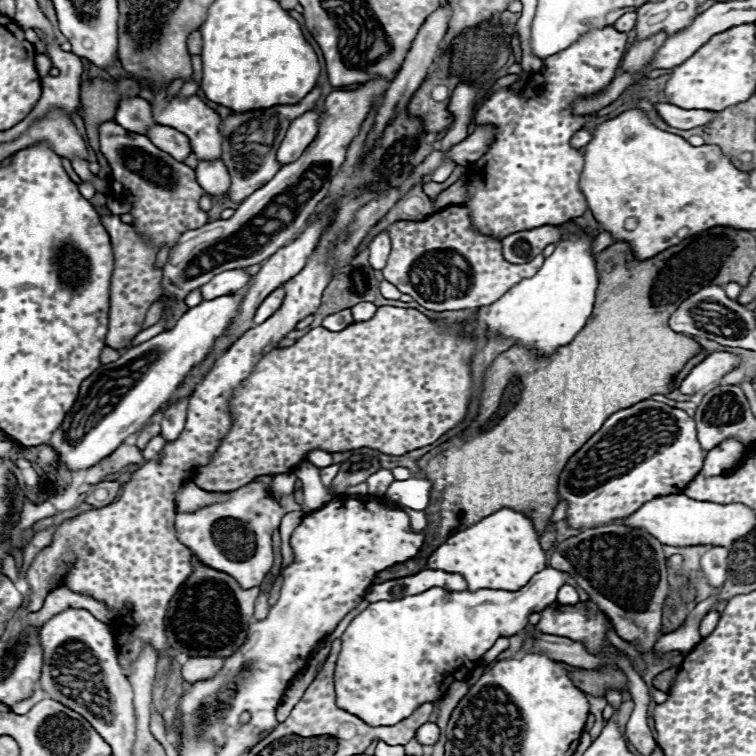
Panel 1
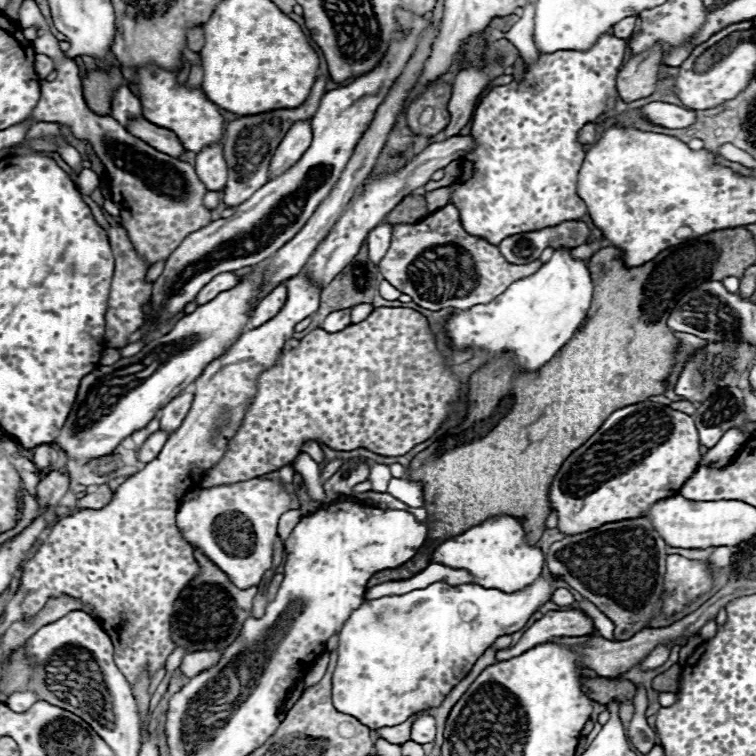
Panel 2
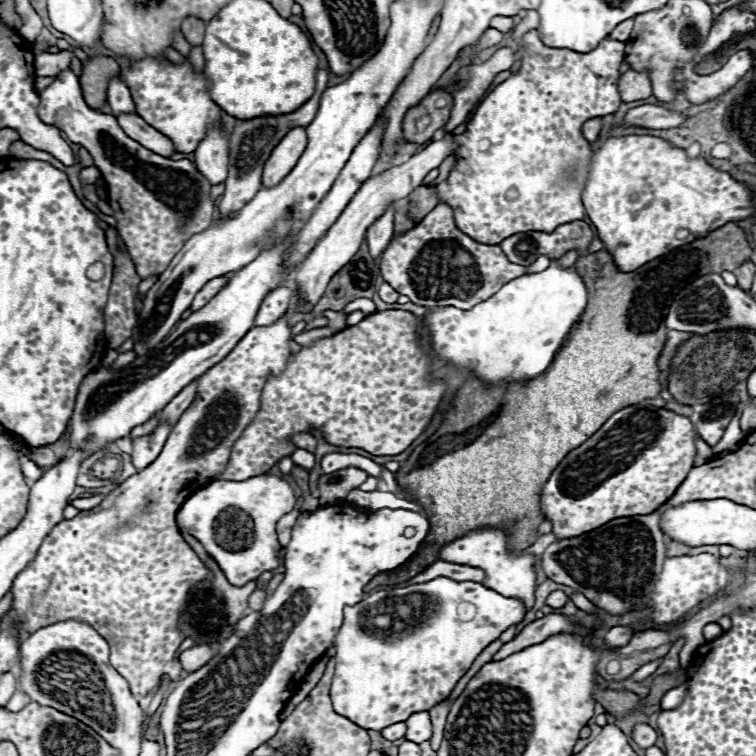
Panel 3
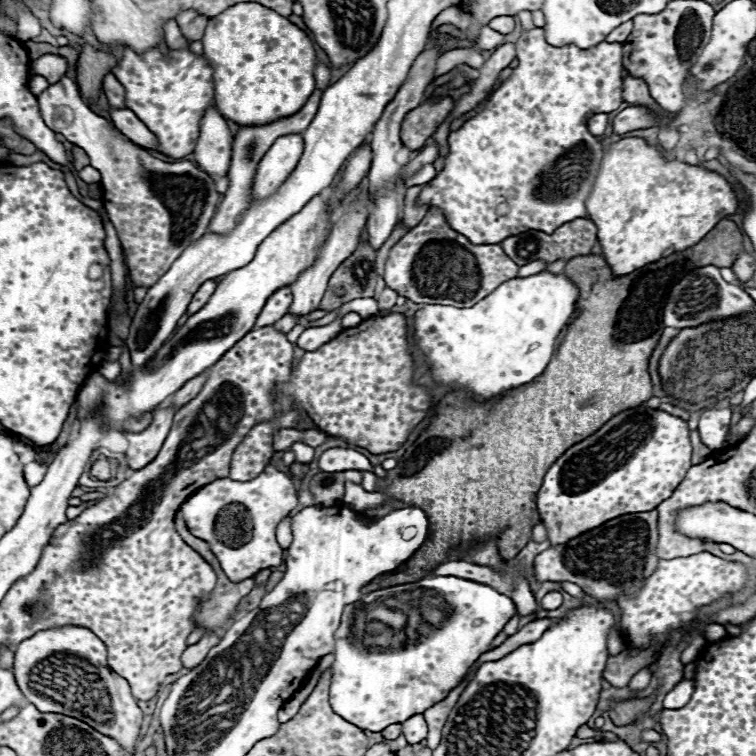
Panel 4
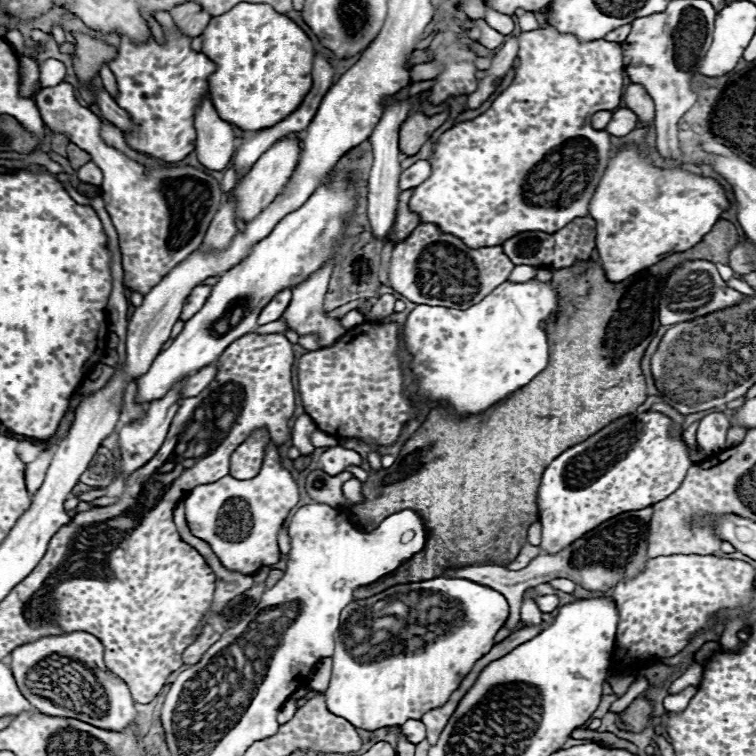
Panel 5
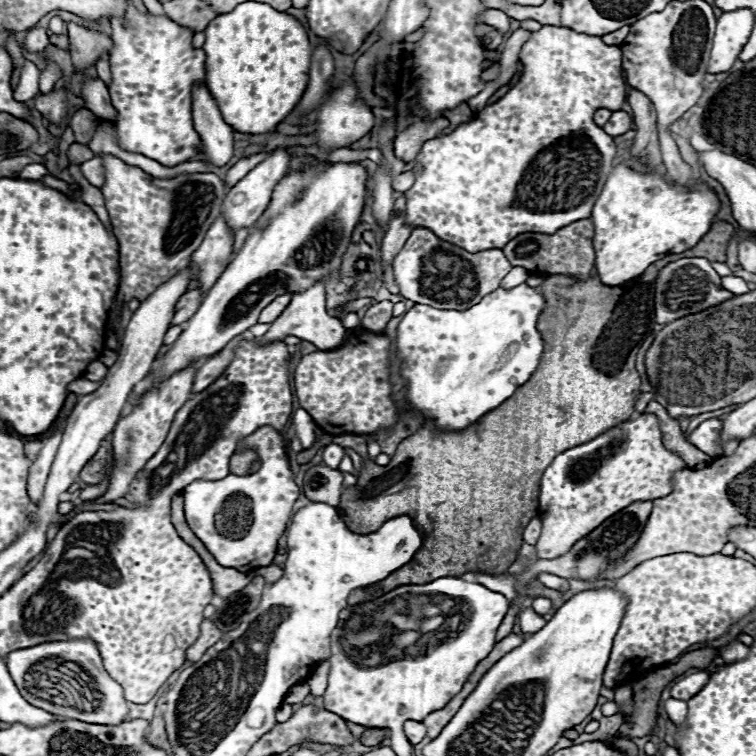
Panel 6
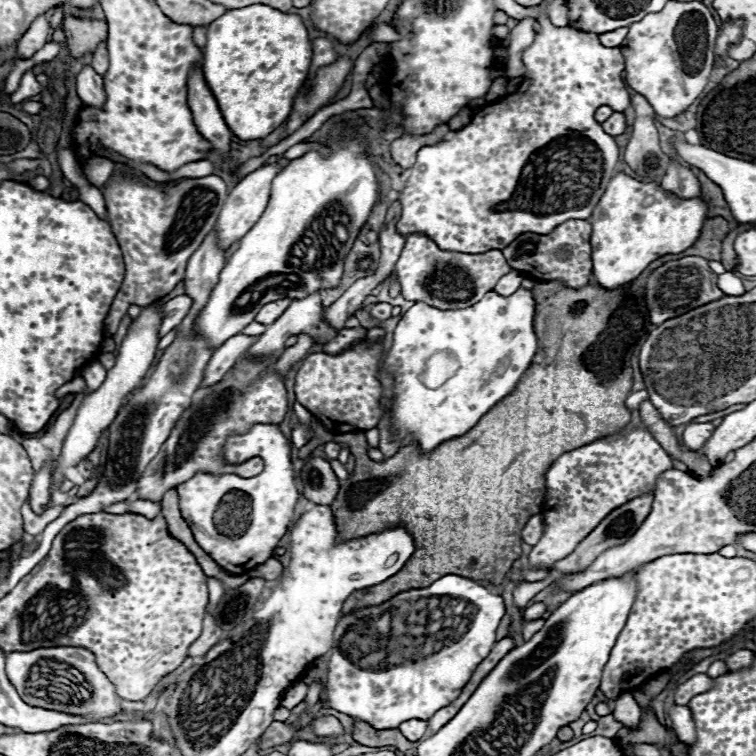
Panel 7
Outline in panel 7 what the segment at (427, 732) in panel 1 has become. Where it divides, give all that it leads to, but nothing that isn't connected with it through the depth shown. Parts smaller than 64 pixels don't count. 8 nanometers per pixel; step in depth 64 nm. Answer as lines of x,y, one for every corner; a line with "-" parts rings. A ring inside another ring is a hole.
406,720
406,722
402,722
400,726
398,726
398,730
408,738
408,740
412,740
412,742
416,742
416,740
420,740
422,736
424,736
424,732
426,732
426,722
424,720

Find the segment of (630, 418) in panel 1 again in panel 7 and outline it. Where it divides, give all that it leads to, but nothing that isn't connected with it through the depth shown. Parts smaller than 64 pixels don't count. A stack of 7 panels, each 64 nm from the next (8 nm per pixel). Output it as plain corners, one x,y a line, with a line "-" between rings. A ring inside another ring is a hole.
644,424
560,456
546,472
548,492
542,508
546,528
540,542
528,554
530,568
544,570
566,558
616,506
648,490
654,492
656,478
666,470
672,470
672,460

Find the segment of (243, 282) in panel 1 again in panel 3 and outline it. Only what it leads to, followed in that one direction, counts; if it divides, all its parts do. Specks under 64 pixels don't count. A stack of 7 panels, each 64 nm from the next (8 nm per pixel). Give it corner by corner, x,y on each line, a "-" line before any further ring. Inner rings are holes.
218,276
218,278
212,278
210,282
206,282
204,286
202,286
202,290
196,294
196,298
192,300
192,306
190,306
190,310
192,312
196,312
196,310
200,310
200,306
204,306
224,284
228,282
228,278
226,276

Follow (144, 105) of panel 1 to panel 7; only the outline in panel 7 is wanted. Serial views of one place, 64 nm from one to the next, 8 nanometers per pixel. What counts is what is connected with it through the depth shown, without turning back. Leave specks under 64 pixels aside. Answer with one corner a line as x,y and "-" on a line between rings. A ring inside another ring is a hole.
100,42
98,48
92,52
92,68
104,76
108,70
108,52
106,52
106,42

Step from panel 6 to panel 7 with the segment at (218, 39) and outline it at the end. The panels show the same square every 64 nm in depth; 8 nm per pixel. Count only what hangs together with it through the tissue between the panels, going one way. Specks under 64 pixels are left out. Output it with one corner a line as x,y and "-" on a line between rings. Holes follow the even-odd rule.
252,4
246,8
228,10
208,26
208,42
204,46
202,70
206,84
210,86
228,128
240,140
262,140
274,132
290,114
294,96
302,82
308,78
312,62
312,44
308,40
306,26
300,16
284,14
264,4

